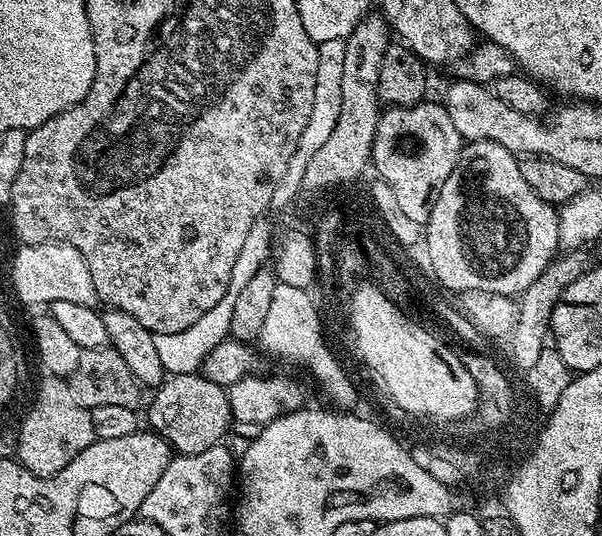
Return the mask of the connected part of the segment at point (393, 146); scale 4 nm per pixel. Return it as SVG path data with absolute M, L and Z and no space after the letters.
M445 103L412 104L409 108L387 107L378 117L376 134L374 135L374 150L372 153L372 168L378 171L377 175L388 186L397 198L400 210L404 210L407 218L412 218L419 226L425 226L432 214L432 206L440 194L440 186L448 182L456 162L460 158L464 141L462 136L452 126L452 118L448 118L448 110Z

